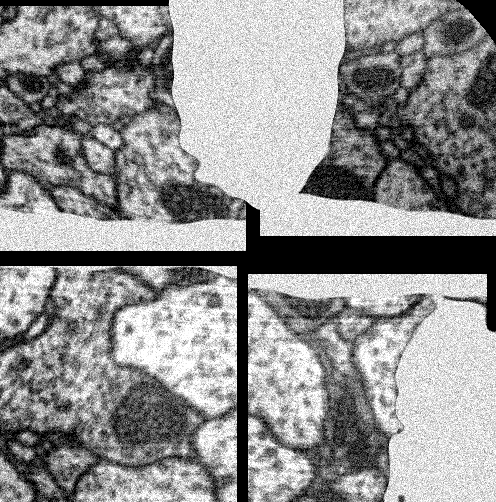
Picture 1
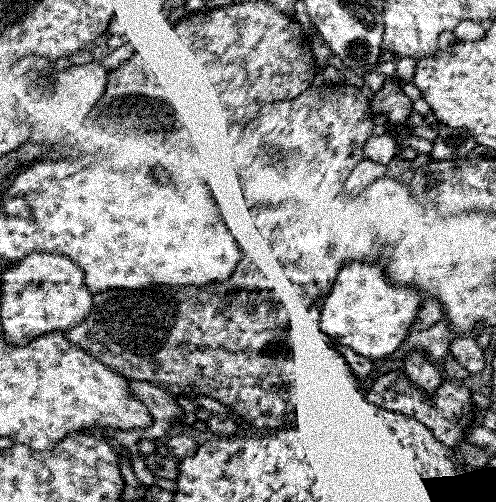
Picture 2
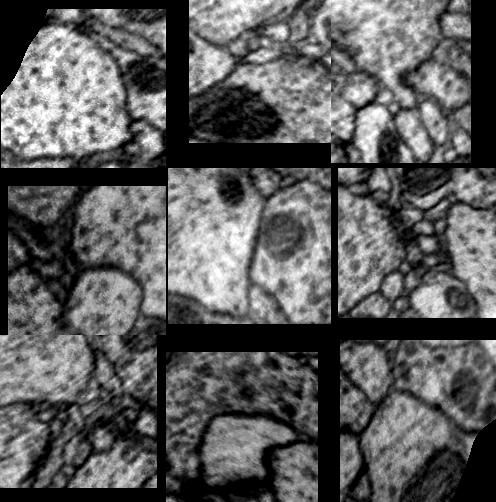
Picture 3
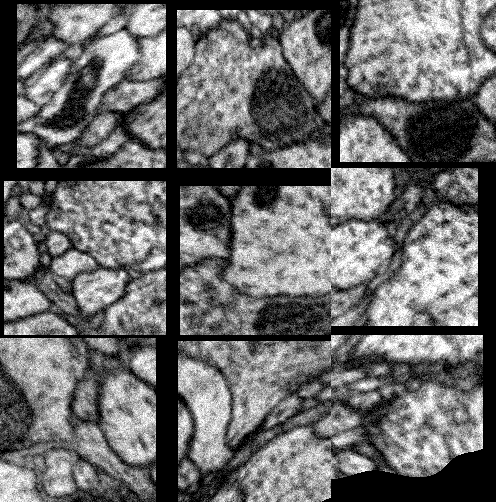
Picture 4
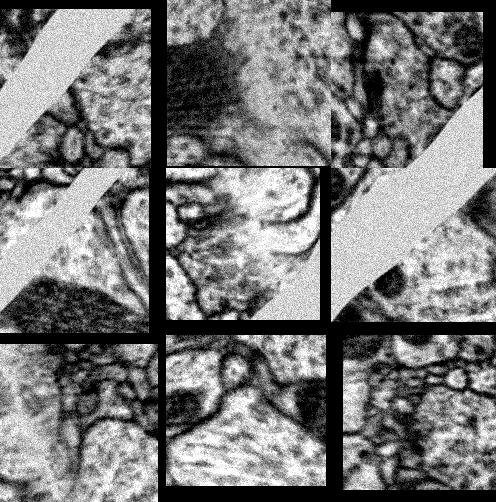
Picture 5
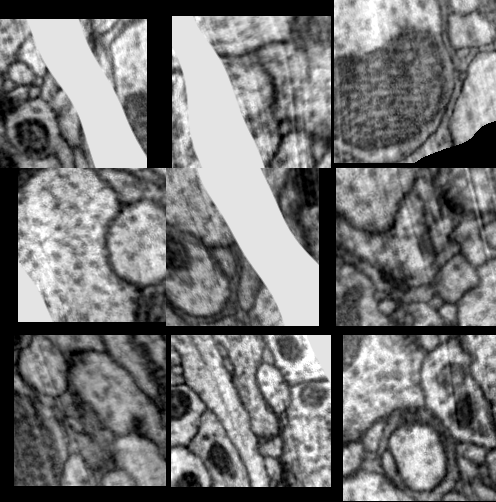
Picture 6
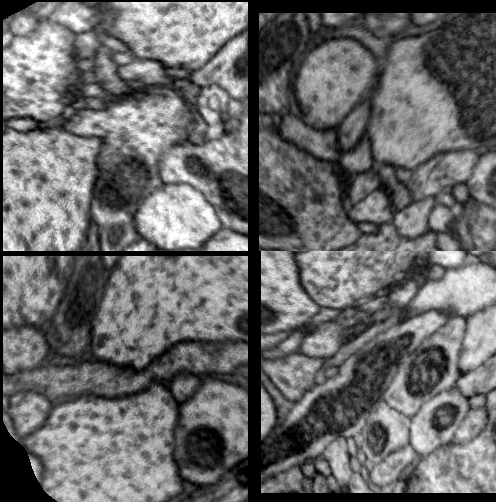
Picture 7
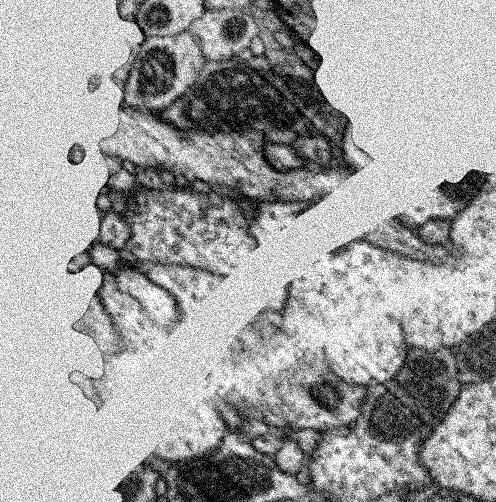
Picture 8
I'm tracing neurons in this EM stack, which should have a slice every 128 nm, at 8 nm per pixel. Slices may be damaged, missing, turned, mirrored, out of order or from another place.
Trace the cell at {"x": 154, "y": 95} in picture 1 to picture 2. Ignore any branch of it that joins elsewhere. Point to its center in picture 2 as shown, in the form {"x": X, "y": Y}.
{"x": 374, "y": 82}

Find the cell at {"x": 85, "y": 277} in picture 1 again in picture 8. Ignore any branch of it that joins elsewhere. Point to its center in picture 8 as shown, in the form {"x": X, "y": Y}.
{"x": 290, "y": 384}

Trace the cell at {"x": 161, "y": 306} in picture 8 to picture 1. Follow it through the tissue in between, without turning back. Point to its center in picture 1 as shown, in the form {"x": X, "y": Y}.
{"x": 50, "y": 158}

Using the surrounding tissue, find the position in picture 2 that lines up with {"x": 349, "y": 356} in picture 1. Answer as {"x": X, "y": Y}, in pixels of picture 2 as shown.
{"x": 27, "y": 151}

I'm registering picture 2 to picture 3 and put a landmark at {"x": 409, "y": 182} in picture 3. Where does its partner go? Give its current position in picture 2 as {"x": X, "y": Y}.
{"x": 354, "y": 51}

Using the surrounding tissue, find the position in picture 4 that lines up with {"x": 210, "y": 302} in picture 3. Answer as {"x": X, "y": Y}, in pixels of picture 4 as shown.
{"x": 257, "y": 297}

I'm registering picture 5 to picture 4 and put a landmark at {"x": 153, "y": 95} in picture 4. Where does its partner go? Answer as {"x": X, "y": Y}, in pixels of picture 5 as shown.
{"x": 347, "y": 31}

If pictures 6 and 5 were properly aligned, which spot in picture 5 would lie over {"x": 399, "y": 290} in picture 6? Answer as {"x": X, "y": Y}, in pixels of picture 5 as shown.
{"x": 76, "y": 379}

